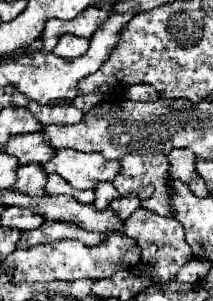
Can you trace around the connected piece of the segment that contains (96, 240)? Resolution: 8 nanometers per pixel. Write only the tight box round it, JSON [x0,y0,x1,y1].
[17,221,109,249]

